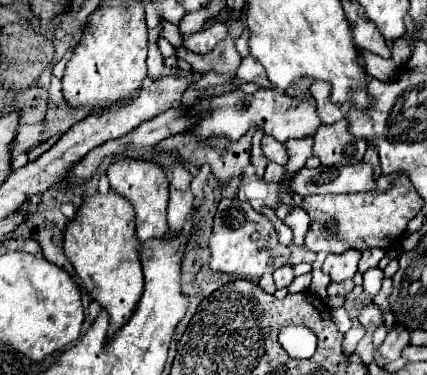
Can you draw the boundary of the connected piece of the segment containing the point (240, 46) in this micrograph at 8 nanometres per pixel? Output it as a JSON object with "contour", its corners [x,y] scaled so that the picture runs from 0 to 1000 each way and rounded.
{"contour":[[[574,75],[567,93],[553,107],[550,125],[555,139],[567,149],[567,155],[581,149],[585,144],[583,131],[583,99],[588,85],[581,75]]]}

